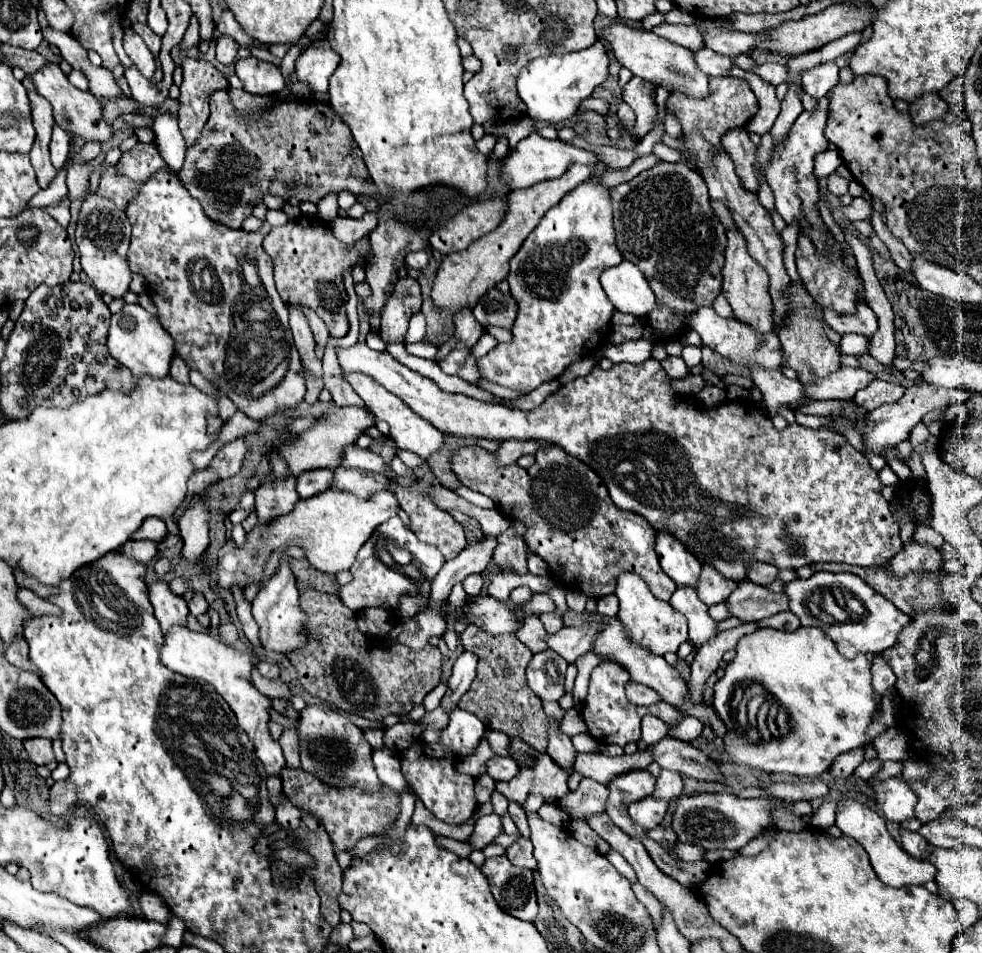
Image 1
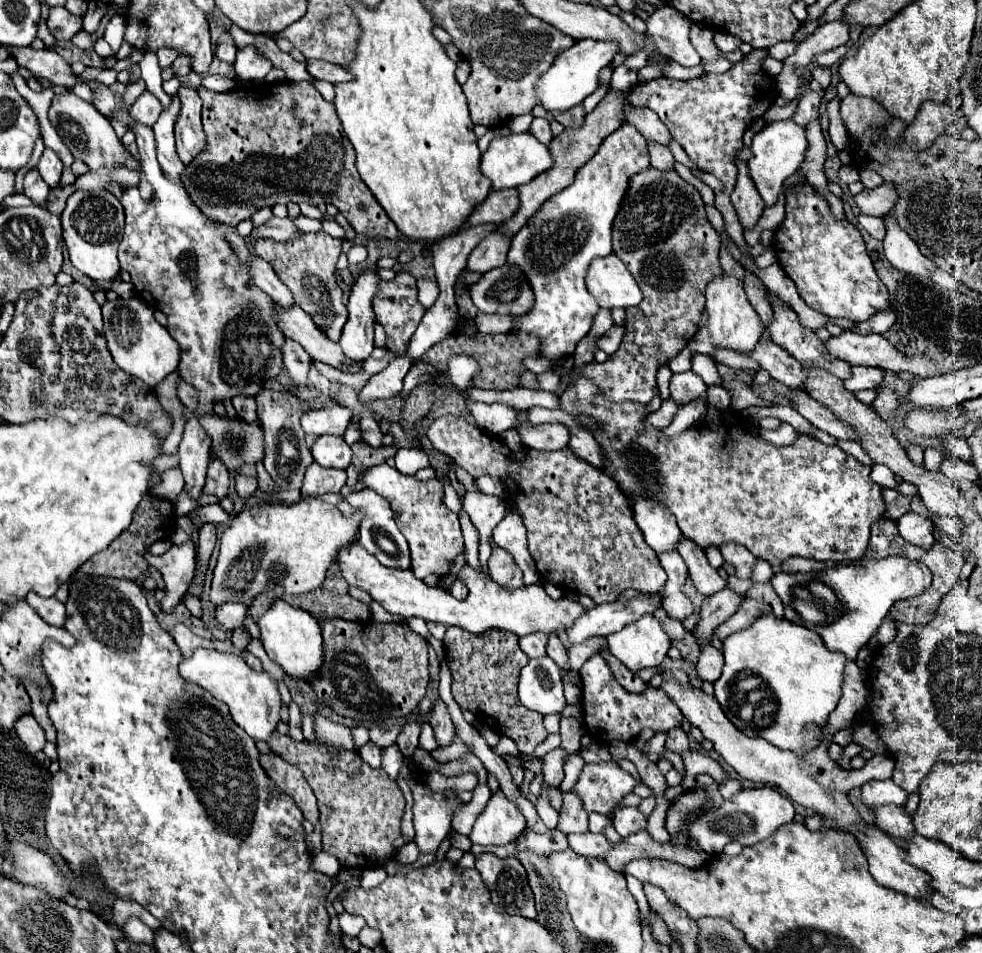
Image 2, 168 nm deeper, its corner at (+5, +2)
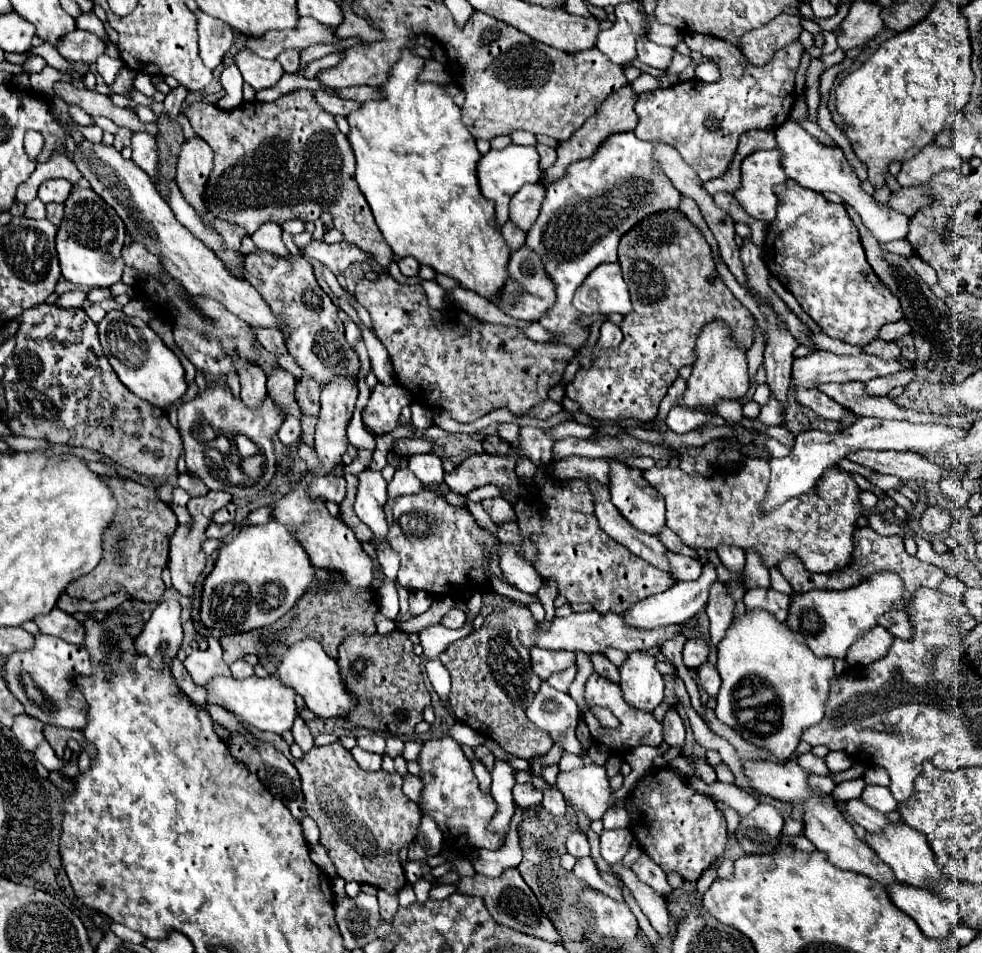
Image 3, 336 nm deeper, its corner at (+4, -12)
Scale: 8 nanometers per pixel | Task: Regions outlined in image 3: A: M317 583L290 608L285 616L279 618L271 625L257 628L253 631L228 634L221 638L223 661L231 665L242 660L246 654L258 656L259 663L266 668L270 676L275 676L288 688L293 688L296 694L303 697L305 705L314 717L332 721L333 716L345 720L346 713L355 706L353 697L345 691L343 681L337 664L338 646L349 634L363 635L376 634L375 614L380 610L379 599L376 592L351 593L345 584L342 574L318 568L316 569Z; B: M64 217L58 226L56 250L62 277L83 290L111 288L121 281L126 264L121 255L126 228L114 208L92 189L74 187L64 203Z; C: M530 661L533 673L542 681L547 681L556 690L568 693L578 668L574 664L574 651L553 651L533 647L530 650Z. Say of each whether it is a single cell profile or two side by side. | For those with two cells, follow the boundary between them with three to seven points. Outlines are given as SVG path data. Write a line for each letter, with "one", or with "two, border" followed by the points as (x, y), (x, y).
A: two, border (335, 659), (312, 637), (306, 635), (285, 650), (276, 665), (274, 675)
B: one
C: two, border (573, 662), (564, 670), (554, 672), (546, 680)

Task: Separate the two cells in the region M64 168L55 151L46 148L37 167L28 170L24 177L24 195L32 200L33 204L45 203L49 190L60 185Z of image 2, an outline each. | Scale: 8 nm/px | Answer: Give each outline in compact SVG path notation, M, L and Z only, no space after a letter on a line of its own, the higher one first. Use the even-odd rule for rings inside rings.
M46 148L38 162L37 173L40 173L43 182L48 184L48 187L56 188L60 185L64 168L55 151Z
M37 167L28 170L24 177L23 188L24 195L37 205L45 203L51 189L48 184L43 182L40 173L37 173Z

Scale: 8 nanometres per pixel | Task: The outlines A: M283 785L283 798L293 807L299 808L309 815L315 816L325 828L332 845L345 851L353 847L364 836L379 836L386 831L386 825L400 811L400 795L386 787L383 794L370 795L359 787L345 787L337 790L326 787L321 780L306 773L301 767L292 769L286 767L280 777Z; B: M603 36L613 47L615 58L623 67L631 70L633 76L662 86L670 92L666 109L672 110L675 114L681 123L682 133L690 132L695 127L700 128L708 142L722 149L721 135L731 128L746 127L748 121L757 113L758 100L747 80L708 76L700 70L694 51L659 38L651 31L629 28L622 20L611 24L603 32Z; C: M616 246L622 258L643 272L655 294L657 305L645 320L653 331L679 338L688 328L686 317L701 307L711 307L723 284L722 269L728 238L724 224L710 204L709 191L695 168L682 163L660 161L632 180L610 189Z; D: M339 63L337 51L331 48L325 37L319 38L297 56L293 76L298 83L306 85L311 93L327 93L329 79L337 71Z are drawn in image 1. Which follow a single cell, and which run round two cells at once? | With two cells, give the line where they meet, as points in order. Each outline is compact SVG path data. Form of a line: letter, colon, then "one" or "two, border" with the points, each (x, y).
A: one
B: two, border (710, 77), (709, 94), (703, 98), (692, 97), (674, 91), (670, 93)
C: one
D: one

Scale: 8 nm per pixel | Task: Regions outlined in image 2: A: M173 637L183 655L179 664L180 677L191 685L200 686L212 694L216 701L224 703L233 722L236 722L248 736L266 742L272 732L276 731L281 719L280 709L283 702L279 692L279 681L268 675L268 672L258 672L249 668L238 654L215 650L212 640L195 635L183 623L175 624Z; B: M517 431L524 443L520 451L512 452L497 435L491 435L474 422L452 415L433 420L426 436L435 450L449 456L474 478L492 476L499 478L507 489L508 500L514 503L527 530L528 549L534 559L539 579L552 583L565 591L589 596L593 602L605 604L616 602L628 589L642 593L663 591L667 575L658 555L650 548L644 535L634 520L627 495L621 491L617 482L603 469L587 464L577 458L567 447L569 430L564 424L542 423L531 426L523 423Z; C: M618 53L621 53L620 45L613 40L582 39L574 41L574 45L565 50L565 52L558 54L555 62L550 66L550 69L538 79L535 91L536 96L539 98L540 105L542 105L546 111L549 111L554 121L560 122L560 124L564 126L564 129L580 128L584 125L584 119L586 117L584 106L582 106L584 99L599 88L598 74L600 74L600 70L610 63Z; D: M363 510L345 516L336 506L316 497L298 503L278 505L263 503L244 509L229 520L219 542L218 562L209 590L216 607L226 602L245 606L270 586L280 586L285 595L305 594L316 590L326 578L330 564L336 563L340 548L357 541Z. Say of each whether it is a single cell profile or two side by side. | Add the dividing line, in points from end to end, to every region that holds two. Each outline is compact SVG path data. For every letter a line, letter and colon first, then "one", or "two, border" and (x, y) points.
A: two, border (213, 649), (200, 647), (189, 657), (183, 659)
B: two, border (523, 447), (527, 446), (540, 450), (554, 450), (567, 447)
C: two, border (581, 104), (563, 110), (549, 111)
D: one

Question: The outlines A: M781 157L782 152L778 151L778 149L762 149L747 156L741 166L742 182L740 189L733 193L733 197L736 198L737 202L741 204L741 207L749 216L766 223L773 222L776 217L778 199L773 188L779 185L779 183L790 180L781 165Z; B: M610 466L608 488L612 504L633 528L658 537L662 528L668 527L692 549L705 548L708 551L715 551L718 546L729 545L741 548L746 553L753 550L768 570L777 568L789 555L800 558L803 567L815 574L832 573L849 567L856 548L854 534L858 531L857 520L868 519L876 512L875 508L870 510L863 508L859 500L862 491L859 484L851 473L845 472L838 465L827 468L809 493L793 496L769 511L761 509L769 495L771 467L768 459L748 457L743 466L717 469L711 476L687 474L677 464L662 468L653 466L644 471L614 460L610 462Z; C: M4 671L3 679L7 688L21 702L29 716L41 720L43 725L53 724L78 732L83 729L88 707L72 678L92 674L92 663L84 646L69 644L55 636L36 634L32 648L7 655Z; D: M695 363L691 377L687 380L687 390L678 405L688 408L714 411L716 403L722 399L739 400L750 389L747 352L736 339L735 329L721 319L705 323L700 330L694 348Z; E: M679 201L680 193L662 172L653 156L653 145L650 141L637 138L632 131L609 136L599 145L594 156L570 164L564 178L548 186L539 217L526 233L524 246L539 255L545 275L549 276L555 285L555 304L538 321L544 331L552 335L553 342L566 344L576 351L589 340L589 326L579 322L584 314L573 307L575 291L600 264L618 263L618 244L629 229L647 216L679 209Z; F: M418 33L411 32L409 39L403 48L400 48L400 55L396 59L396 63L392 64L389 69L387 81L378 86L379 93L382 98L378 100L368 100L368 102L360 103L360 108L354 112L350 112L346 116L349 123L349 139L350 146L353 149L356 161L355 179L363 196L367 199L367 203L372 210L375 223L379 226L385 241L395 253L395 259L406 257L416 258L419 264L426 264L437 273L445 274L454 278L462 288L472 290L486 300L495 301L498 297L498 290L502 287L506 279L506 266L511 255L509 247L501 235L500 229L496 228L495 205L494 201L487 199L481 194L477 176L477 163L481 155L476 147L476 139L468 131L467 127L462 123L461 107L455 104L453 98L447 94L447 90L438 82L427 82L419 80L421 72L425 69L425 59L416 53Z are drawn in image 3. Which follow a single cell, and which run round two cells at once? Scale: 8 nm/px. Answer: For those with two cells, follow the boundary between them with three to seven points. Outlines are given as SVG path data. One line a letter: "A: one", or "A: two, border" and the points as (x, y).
A: one
B: two, border (642, 471), (642, 477), (663, 498), (666, 526)
C: one
D: one
E: one
F: one

